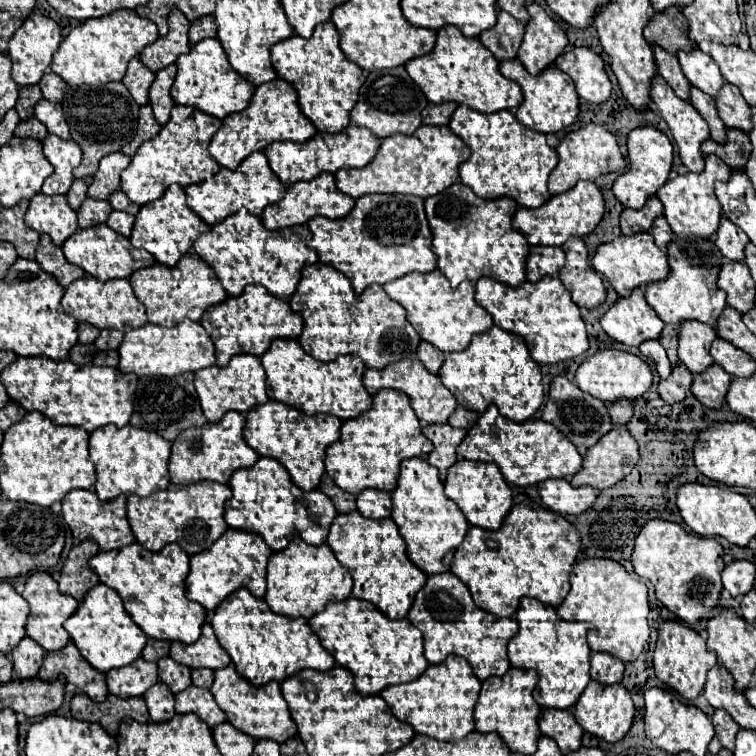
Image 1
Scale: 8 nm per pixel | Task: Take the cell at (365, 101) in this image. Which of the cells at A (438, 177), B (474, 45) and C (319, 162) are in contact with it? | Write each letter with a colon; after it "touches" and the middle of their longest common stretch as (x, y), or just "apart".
A: touches (402, 133)
B: touches (416, 84)
C: touches (368, 128)

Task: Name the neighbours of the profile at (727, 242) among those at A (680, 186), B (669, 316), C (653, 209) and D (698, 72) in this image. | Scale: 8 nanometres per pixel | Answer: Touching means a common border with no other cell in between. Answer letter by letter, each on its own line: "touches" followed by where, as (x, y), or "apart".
A: touches (718, 228)
B: touches (718, 249)
C: apart
D: apart

